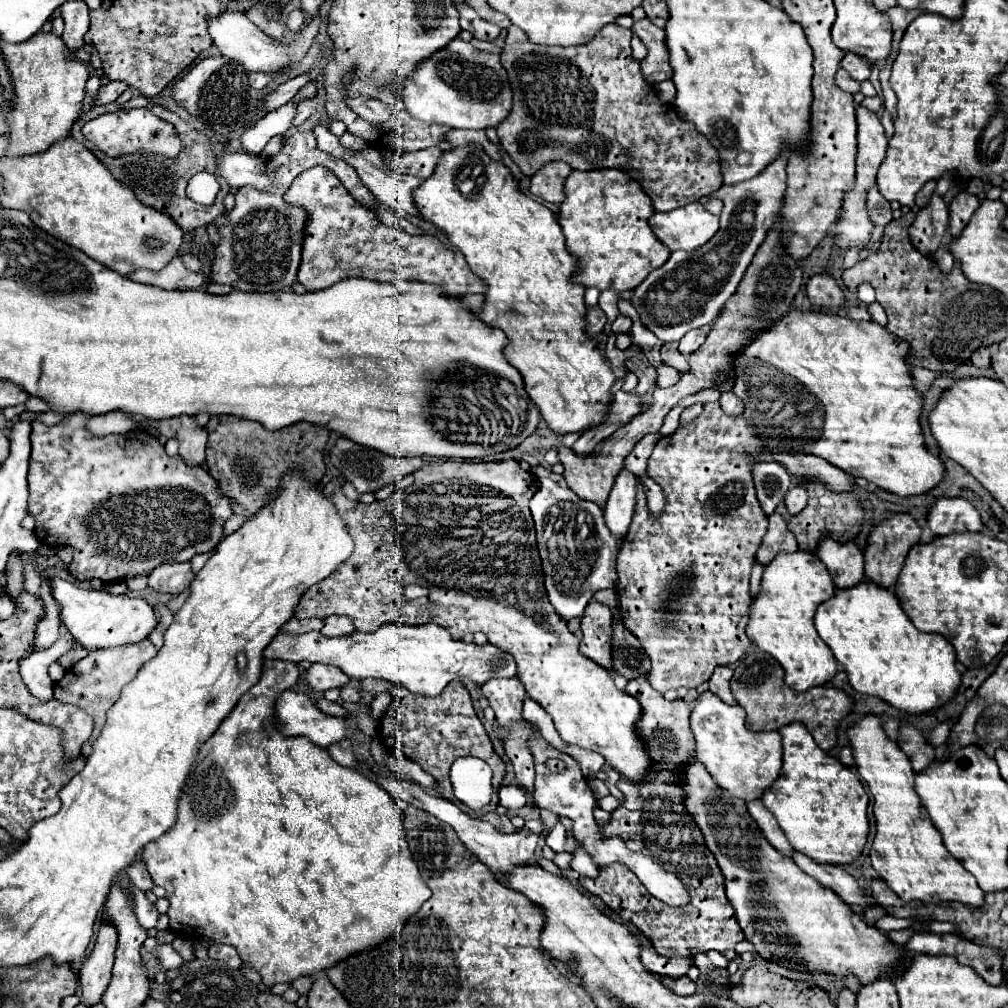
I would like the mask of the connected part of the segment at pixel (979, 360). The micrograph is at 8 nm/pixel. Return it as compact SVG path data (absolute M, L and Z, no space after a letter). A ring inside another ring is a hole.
M981 347L979 351L975 351L975 355L971 355L971 363L973 363L975 367L981 367L981 369L989 367L989 365L991 365L989 349L987 349L987 347Z

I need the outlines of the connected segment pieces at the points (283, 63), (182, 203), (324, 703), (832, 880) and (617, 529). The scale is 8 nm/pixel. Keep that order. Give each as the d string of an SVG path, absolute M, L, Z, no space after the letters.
M225 11L217 19L211 19L209 31L211 31L213 43L219 49L219 53L223 57L239 63L247 71L259 71L259 73L281 73L283 71L285 73L291 67L301 63L301 59L305 57L305 53L313 45L313 39L315 39L315 35L319 31L319 25L321 25L321 15L317 13L315 17L311 17L311 21L301 29L301 33L291 43L277 43L269 35L265 35L257 25L253 25L247 19L245 13L239 15L239 13Z
M137 95L137 97L131 97L131 99L129 99L127 103L123 103L123 105L117 105L116 102L105 105L95 105L90 111L81 115L81 117L75 121L75 125L73 125L73 129L71 129L71 135L73 135L77 141L81 141L83 145L87 145L87 149L93 151L93 153L99 157L101 163L105 163L105 167L113 173L115 179L119 179L125 187L133 189L135 195L139 197L139 201L141 201L143 205L149 205L149 207L153 207L153 209L159 209L159 211L171 215L171 217L175 219L175 223L177 223L183 231L195 231L195 229L199 229L199 227L211 223L213 219L217 219L221 213L225 213L223 197L231 191L231 187L229 187L227 183L223 183L223 179L221 179L221 181L219 181L219 183L221 183L219 201L215 201L211 207L197 205L197 203L193 203L193 201L185 195L187 181L189 181L195 173L207 171L207 173L215 175L215 153L213 153L211 143L207 141L205 135L201 135L195 127L191 127L191 125L189 125L187 121L183 121L179 115L167 111L165 107L161 107L161 105L157 105L157 103L151 103L153 113L155 113L157 117L161 117L161 119L173 123L177 135L179 135L181 141L183 141L183 149L181 149L179 157L167 159L167 157L159 157L159 155L127 155L127 157L121 157L121 159L119 159L119 157L117 157L117 159L111 159L111 157L107 157L103 151L99 151L93 143L87 143L87 141L83 139L83 135L81 135L81 127L100 115L116 112L120 108L131 109L131 107L147 107L147 103L149 103L147 97Z
M319 699L319 701L317 701L317 707L319 707L323 713L333 715L333 717L345 717L345 715L347 715L347 709L345 709L345 707L341 707L341 705L339 705L339 703L335 703L335 701Z
M795 851L793 853L793 861L813 879L817 879L823 887L829 887L831 891L835 891L847 905L855 905L861 909L867 909L871 905L877 905L877 901L873 897L865 897L857 879L851 877L843 867L839 865L819 865L813 863L811 859L807 859L803 853Z
M623 467L619 471L617 479L615 479L615 485L611 489L609 501L605 505L607 527L619 539L625 537L627 527L631 523L631 517L633 517L633 511L635 511L635 503L637 503L635 495L637 495L637 477Z

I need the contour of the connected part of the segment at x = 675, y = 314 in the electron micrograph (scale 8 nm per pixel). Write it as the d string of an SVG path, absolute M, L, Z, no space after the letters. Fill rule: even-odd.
M785 151L779 159L775 159L775 163L771 163L757 177L753 177L749 181L741 181L737 185L723 185L715 193L715 197L725 203L723 211L721 211L721 227L719 227L717 235L711 237L711 241L705 243L699 249L693 249L693 251L673 251L663 267L651 271L649 277L641 285L637 285L633 289L631 303L637 309L639 317L643 317L639 321L643 323L643 327L653 331L663 343L679 341L691 329L705 327L713 319L717 319L721 315L727 299L737 291L737 285L739 285L745 269L749 267L755 251L765 241L767 233L773 229L773 225L777 221L779 209L783 205L783 195L785 195L785 181L787 181L785 165L787 165L787 159L789 159L789 153Z

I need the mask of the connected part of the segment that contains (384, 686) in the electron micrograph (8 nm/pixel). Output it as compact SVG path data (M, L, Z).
M365 679L365 681L361 681L361 685L363 685L365 691L371 691L373 695L393 689L393 683L387 683L387 681L383 681L383 679Z

